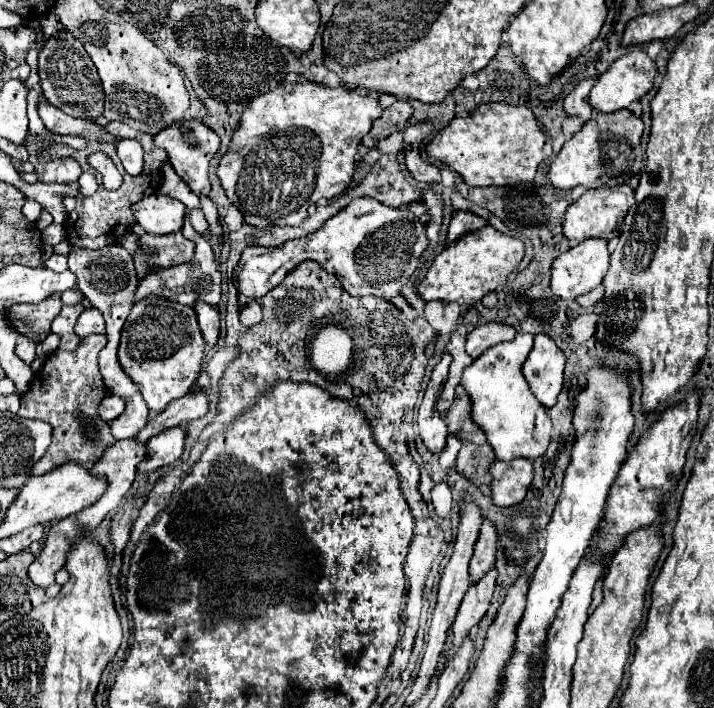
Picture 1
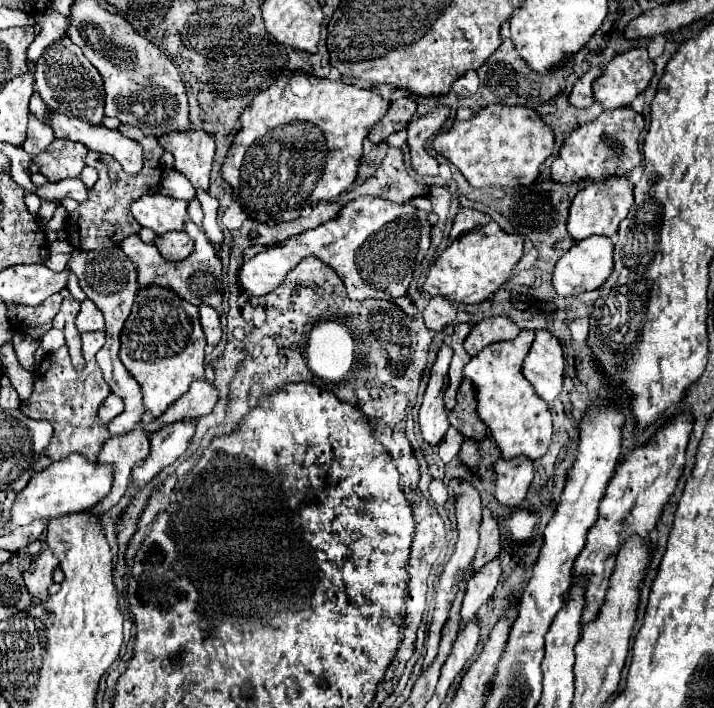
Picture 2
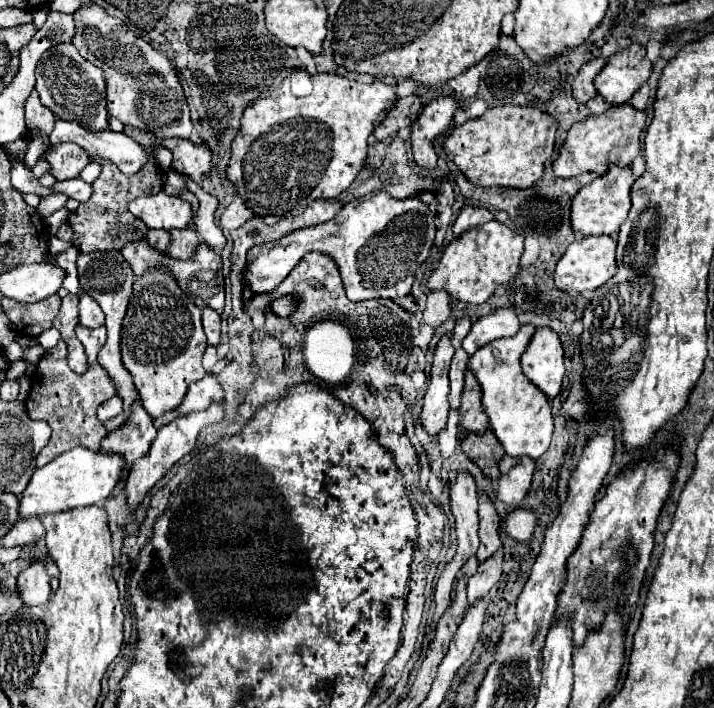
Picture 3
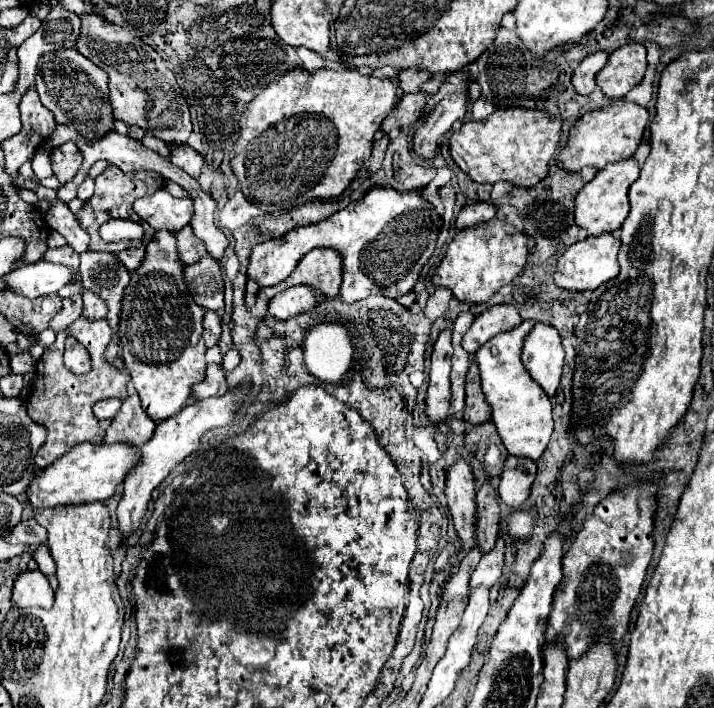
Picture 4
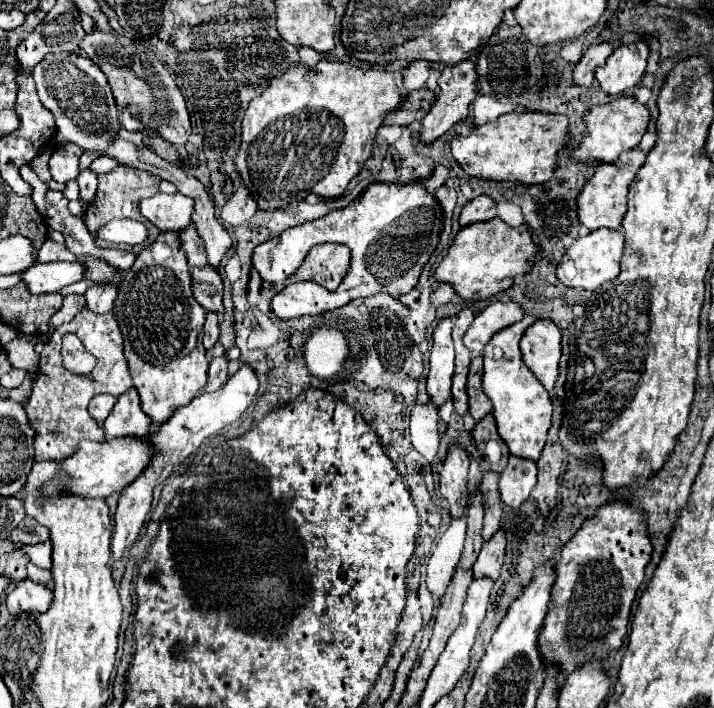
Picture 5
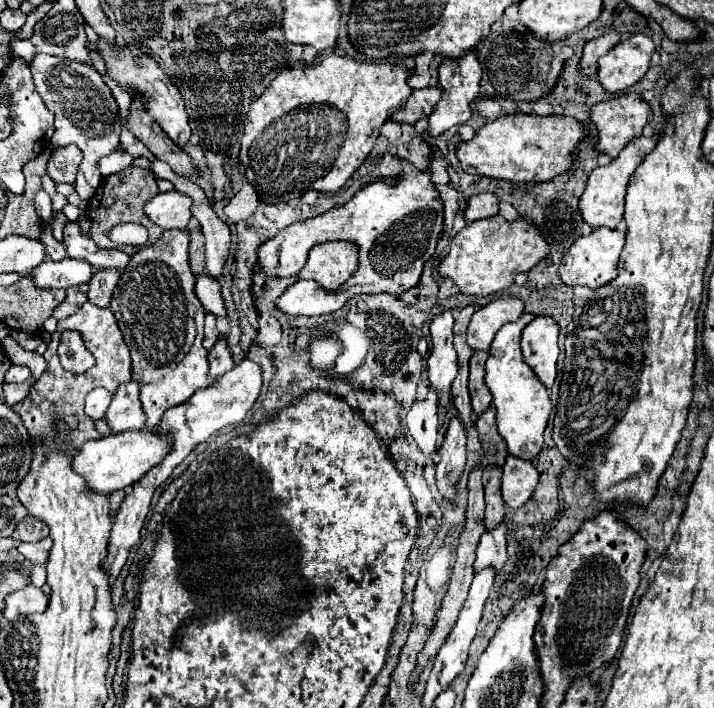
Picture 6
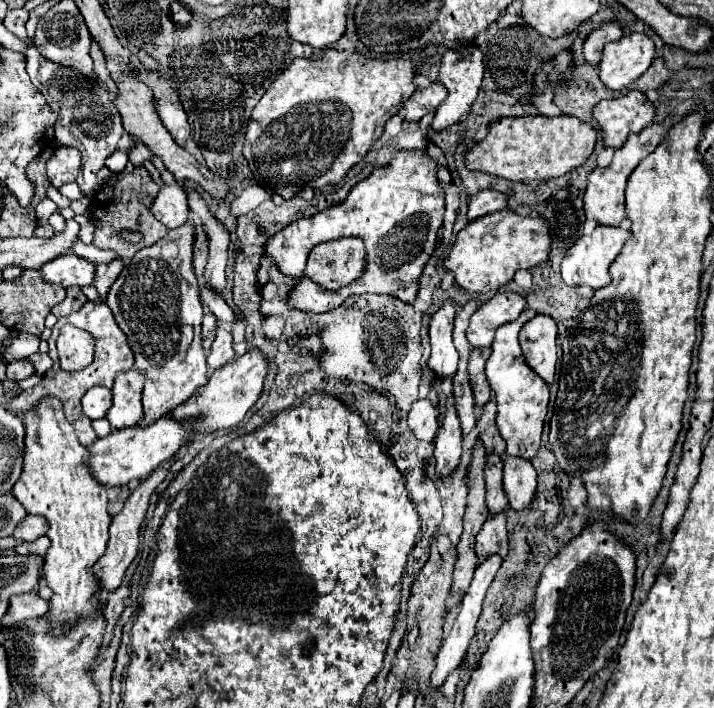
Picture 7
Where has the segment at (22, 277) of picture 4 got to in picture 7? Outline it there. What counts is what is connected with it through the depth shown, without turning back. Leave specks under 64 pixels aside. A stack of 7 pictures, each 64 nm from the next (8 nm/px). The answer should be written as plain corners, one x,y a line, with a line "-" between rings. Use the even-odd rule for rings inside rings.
68,252
64,256
58,256
56,260
50,260
42,268
42,276
48,282
68,286
90,286
96,278
96,268
92,262

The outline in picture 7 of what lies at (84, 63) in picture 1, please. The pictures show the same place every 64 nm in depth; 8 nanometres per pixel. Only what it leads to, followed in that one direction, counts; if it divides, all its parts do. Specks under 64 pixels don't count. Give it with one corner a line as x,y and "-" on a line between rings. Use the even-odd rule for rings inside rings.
16,8
8,10
8,16
4,18
4,26
16,34
22,42
28,44
26,48
26,72
32,80
32,84
44,94
46,102
50,104
52,110
58,110
58,120
56,120
56,142
62,142
64,146
74,146
80,150
82,156
81,169
76,178
82,190
92,190
96,188
96,172
104,166
104,160
118,148
118,140
124,134
120,114
116,112
110,94
98,86
92,84
90,80
84,80
80,74
72,72
70,68
64,68
60,64
52,64
46,60
32,40
26,33
26,20
28,20
28,10
26,8

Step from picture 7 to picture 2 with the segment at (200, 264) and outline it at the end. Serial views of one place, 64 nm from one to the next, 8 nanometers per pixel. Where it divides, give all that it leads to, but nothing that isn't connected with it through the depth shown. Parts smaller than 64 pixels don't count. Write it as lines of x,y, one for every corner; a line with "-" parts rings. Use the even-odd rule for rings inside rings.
184,230
182,232
166,232
160,236
160,240
156,240
156,246
166,260
180,262
192,254
194,240

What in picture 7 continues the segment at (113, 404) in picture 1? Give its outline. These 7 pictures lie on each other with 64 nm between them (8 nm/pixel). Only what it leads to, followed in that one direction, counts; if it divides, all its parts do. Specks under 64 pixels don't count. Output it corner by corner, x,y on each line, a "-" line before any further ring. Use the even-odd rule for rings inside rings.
96,386
96,388
88,390
88,394
84,394
84,398
82,398
84,414
90,420
104,418
110,406
112,406
112,392
108,388
104,388
104,386

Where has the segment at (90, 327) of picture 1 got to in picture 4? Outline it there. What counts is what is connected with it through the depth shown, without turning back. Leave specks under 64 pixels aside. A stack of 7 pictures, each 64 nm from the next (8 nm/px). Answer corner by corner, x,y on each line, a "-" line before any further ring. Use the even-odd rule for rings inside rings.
84,292
82,298
84,298
84,310
82,310
82,316
94,318
94,320
106,318
108,306
106,306
106,302
104,302
100,296
94,296
94,292

